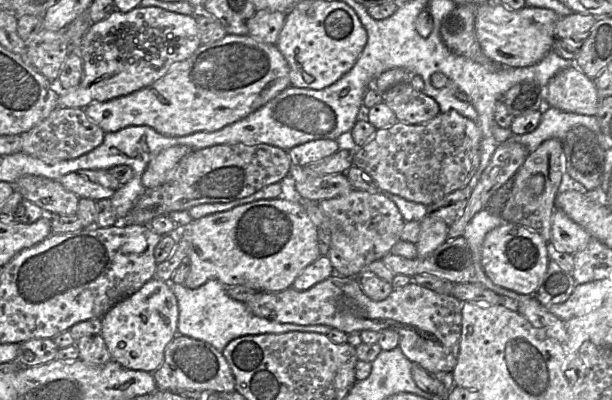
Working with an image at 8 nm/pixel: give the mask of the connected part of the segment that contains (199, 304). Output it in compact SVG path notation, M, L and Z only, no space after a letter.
M210 279L196 289L189 289L183 284L172 281L166 282L175 295L179 318L177 335L184 335L196 340L204 341L222 352L226 345L244 335L259 335L265 333L280 334L290 331L312 332L327 335L333 328L326 325L298 325L278 323L252 314L245 303L232 299L226 292L226 287L215 279Z

